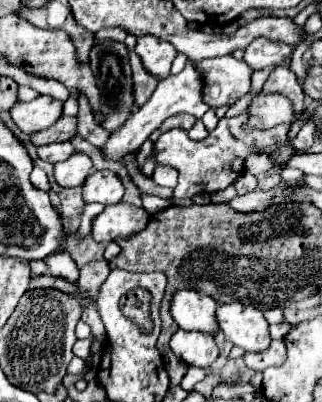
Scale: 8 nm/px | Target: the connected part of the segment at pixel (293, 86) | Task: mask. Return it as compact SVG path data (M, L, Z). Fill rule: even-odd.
M275 68L271 72L271 76L267 78L265 86L263 86L263 92L265 94L281 94L285 98L289 98L289 102L293 104L293 112L295 114L301 114L305 104L303 104L303 92L299 88L299 82L295 78L295 74L289 70L289 68Z

